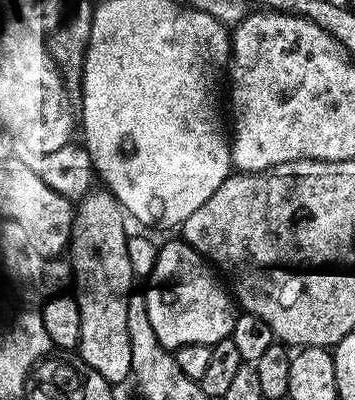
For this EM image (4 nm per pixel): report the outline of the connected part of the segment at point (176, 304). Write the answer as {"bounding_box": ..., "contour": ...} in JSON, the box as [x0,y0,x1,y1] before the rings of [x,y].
{"bounding_box":[144,238,236,350],"contour":[[[175,238],[159,247],[158,261],[148,277],[150,285],[144,289],[144,295],[152,330],[156,330],[163,347],[177,350],[189,344],[211,345],[229,337],[234,329],[236,301],[224,284],[222,289],[221,282],[206,257],[185,240]]]}

